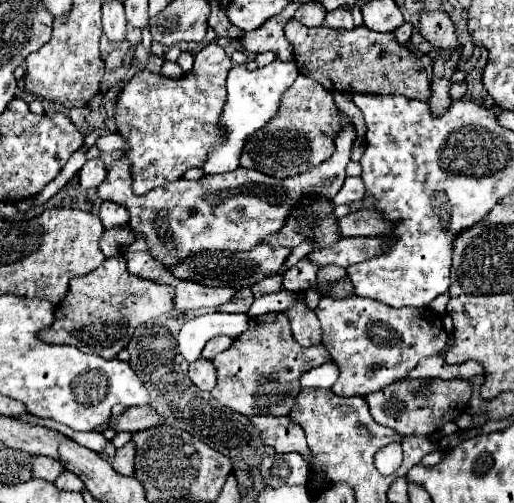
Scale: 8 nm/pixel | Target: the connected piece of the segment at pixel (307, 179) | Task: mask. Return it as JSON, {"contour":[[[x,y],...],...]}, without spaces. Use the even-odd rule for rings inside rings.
{"contour":[[[351,125],[343,127],[343,131],[337,135],[335,139],[335,153],[331,159],[327,159],[325,163],[321,163],[319,167],[305,171],[303,175],[295,175],[295,177],[287,177],[287,179],[275,179],[269,177],[265,173],[253,171],[253,169],[235,169],[231,173],[221,173],[221,175],[205,175],[199,181],[187,181],[187,179],[179,179],[173,183],[167,183],[163,187],[157,187],[155,191],[149,191],[143,197],[137,197],[131,191],[131,167],[129,167],[129,159],[117,159],[105,181],[99,185],[97,193],[99,197],[103,197],[105,201],[113,201],[123,205],[129,215],[131,215],[131,227],[133,231],[145,235],[147,247],[153,255],[153,259],[157,259],[165,269],[173,269],[175,265],[179,265],[183,259],[201,253],[201,251],[229,251],[229,253],[237,253],[237,251],[249,251],[251,247],[255,247],[257,243],[261,243],[267,235],[273,235],[277,231],[281,231],[283,223],[287,221],[289,213],[299,207],[301,199],[305,197],[323,197],[323,199],[333,199],[337,195],[337,191],[341,189],[343,181],[345,181],[345,167],[351,161],[351,145],[355,141],[355,129]]]}

